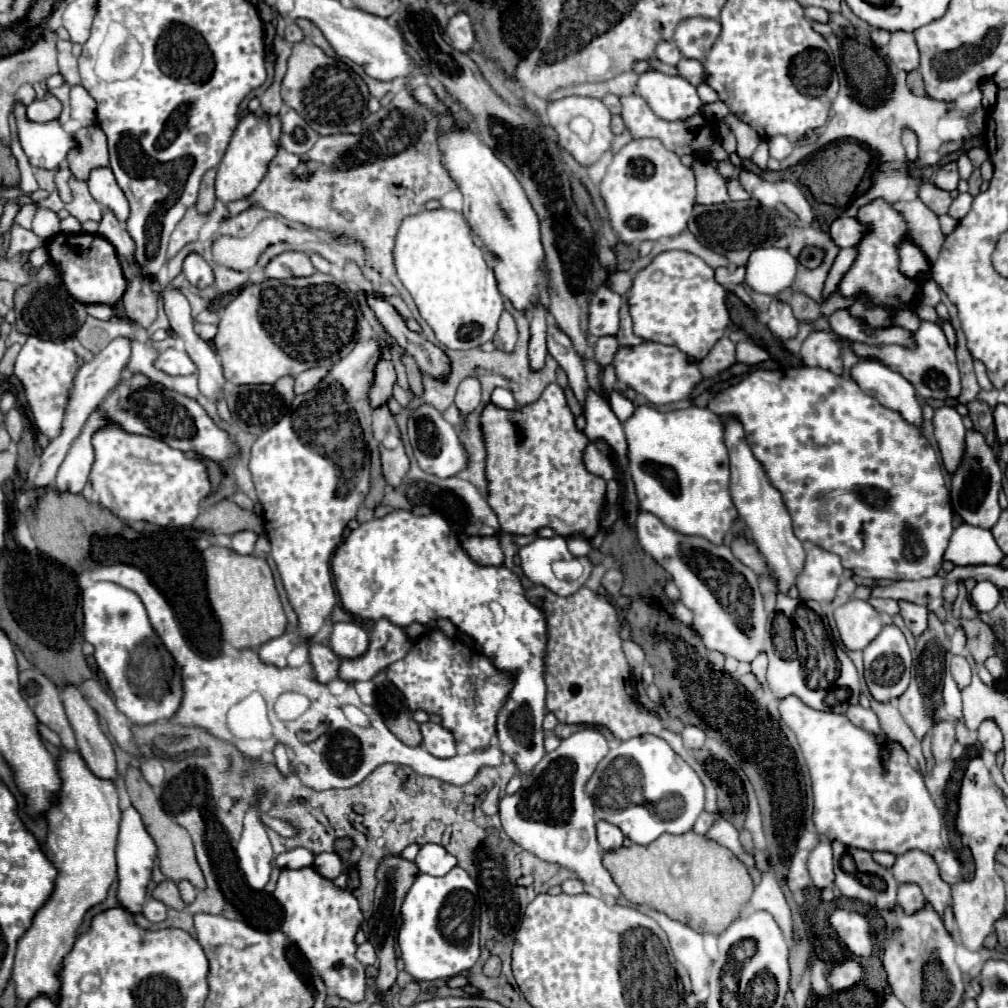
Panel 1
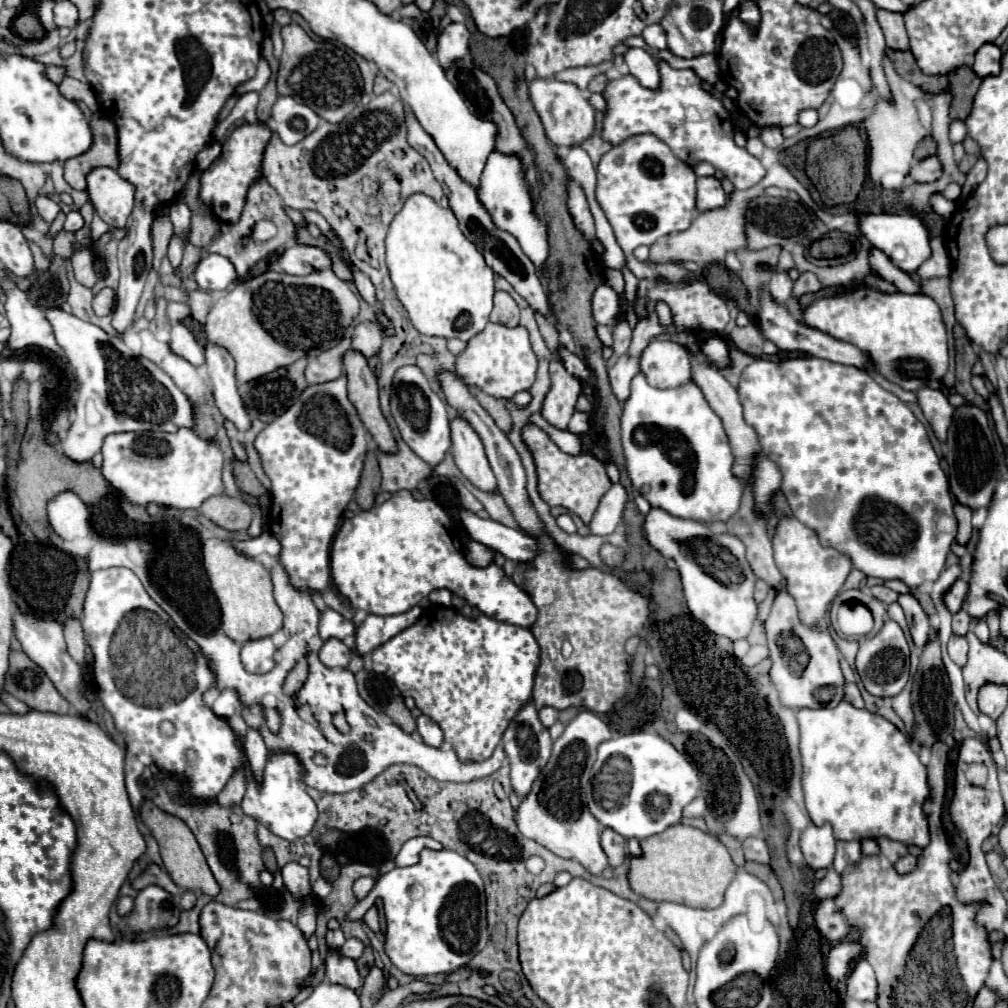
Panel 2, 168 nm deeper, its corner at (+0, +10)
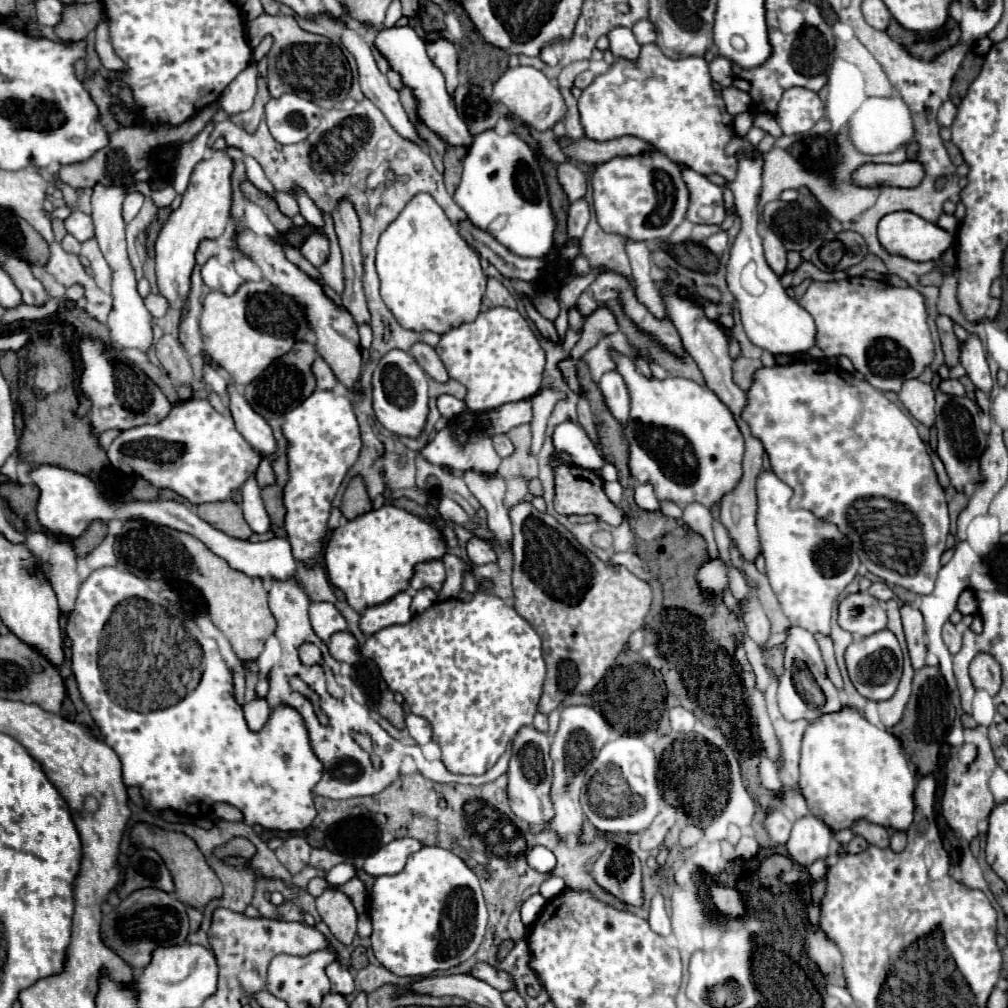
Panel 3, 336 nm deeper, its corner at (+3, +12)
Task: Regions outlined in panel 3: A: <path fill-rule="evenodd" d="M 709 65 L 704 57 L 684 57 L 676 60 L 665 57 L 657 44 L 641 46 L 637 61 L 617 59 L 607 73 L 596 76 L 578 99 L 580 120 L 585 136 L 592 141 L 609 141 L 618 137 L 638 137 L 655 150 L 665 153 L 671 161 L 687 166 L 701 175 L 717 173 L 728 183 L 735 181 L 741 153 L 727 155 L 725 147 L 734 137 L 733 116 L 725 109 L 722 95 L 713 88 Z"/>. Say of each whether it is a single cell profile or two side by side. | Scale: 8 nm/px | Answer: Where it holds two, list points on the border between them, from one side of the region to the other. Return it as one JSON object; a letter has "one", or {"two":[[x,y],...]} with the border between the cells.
{"A":"one"}

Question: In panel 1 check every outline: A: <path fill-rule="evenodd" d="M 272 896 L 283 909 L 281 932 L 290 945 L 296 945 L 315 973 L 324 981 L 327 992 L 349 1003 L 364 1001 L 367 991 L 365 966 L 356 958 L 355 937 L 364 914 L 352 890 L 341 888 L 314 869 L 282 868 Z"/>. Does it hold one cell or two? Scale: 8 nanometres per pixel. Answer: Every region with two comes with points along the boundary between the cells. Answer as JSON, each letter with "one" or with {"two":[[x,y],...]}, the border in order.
{"A":"one"}

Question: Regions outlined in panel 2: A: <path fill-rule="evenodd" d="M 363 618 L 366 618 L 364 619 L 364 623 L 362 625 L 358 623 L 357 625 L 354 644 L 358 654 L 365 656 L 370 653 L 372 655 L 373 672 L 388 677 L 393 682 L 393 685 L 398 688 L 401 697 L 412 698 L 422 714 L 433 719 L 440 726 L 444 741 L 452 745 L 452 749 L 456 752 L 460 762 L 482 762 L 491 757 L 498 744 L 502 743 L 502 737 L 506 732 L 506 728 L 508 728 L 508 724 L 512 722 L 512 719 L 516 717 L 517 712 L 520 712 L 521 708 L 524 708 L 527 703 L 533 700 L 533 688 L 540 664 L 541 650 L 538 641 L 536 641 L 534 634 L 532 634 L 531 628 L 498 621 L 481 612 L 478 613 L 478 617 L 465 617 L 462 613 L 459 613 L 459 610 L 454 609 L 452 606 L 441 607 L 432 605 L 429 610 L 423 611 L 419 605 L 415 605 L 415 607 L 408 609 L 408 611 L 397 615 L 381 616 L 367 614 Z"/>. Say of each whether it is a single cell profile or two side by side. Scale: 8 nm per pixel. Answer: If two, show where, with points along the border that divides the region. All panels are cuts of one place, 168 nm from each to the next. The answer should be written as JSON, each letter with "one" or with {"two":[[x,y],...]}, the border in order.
{"A":{"two":[[424,611],[410,626],[403,628],[385,642],[382,642],[371,654]]}}

